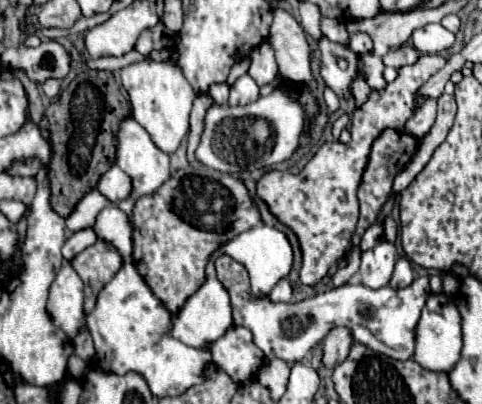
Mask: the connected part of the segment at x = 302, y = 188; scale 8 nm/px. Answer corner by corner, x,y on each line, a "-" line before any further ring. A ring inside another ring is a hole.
420,56
420,60
412,66
404,66
398,70
398,78
386,86
382,92
370,94
368,102
362,108
354,110
352,120
352,140
348,144
322,144
316,156
304,166
300,174
288,172
266,172
258,180
258,196
270,206
270,212
288,228
292,228
300,240
302,248
302,270
300,280
306,286
316,286
334,266
342,260
344,250
354,234
358,222
358,182
362,182
362,174
366,170
366,162
370,156
370,142
378,138
382,130
388,126
404,126
406,120
414,114
414,96
418,88
436,74
446,64
442,56

